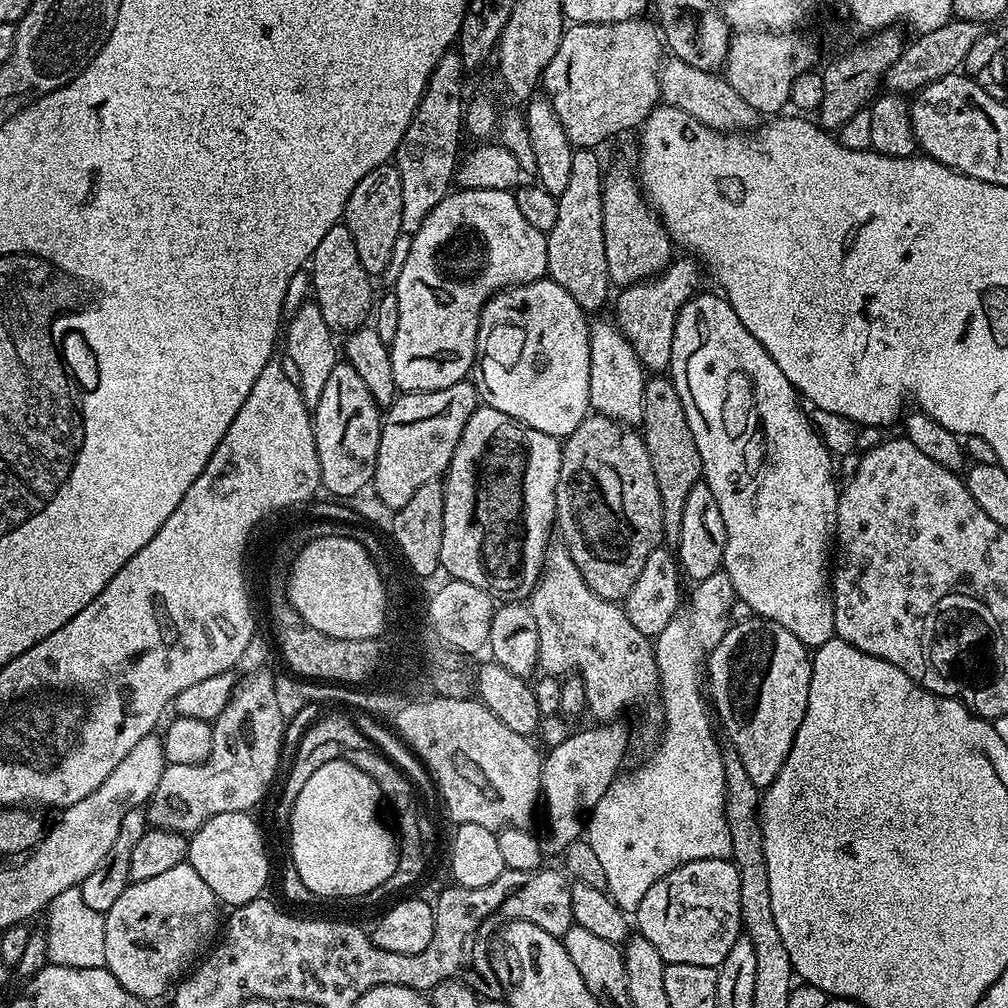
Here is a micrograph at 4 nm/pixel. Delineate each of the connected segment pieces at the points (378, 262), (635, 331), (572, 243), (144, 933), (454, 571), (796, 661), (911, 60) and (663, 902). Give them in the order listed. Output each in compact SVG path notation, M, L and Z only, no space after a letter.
M389 162L370 170L344 207L342 223L354 234L354 246L358 246L358 258L368 275L376 278L386 270L390 254L394 254L394 242L402 226L402 178L395 163Z
M673 259L672 263L658 276L651 280L642 280L623 289L624 292L616 300L616 316L614 322L620 333L634 346L634 354L638 354L640 363L652 374L660 374L671 365L672 343L674 342L674 326L682 306L697 295L702 268L695 259Z
M592 150L573 151L573 164L570 165L570 179L566 190L556 197L558 218L554 228L547 232L548 259L547 275L578 306L582 306L585 314L593 314L608 300L610 281L606 270L606 238L602 234L602 194L604 193L605 169L600 168L597 153Z
M187 862L163 871L162 874L157 874L148 881L136 882L134 892L135 889L136 901L133 902L132 908L117 906L104 913L106 930L104 967L110 974L114 974L114 978L118 978L118 982L130 995L137 1000L151 1002L158 999L164 991L167 993L201 959L202 954L209 951L210 945L218 936L216 927L219 924L221 927L222 924L222 912L220 916L222 908L214 890L210 890L210 886L202 882L198 870L194 870Z
M477 406L474 414L470 414L470 422L466 422L466 430L462 430L462 438L458 438L458 446L454 450L454 458L448 463L448 471L443 477L444 485L444 513L442 514L442 554L440 555L441 569L453 580L461 580L462 582L470 582L470 586L478 586L478 590L487 592L489 596L500 602L524 602L531 597L532 591L536 588L537 582L540 580L540 571L544 568L544 558L548 555L552 532L554 536L554 525L556 523L556 487L558 486L558 474L560 473L560 450L562 444L559 439L550 434L542 434L542 430L534 430L530 426L526 426L522 422L518 422L514 418L510 418L510 414L502 414L502 410L494 410L487 406Z
M758 615L733 623L722 642L706 656L706 688L714 705L715 719L719 727L720 724L724 727L727 743L738 750L742 766L746 766L746 774L750 774L750 782L758 789L772 785L774 778L778 778L778 770L782 770L782 762L786 762L786 754L790 754L794 734L798 734L798 726L802 726L806 714L811 673L808 645L794 638L786 626L778 626L778 622L764 620Z
M951 19L938 30L927 29L919 33L916 41L909 43L904 52L886 70L883 87L892 94L915 94L930 82L938 82L938 78L959 73L964 67L966 53L974 47L974 42L982 38L986 31L985 25L978 22L966 22L965 20Z
M706 858L705 860L695 860L686 862L670 874L666 874L650 890L646 890L646 898L638 906L634 914L634 924L638 927L639 935L645 936L662 954L665 964L685 964L686 966L710 966L717 969L730 954L730 946L742 934L740 923L740 875L736 865L731 859L719 860L718 858Z

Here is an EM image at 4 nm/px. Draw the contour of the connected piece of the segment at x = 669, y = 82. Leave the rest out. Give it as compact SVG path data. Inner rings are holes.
M675 58L665 59L661 65L660 99L667 107L682 110L690 114L690 118L698 118L698 122L725 134L748 132L762 120L762 113L754 110L754 106L750 106L750 102L746 102L746 98L742 98L742 94L738 94L723 75L698 70L698 66L690 66Z

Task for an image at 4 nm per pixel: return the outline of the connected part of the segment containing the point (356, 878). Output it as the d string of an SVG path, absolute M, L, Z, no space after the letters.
M336 759L326 762L326 766L318 766L306 786L298 793L294 802L293 814L286 827L288 840L292 843L292 864L294 875L305 883L306 890L316 898L329 896L332 900L348 900L351 896L367 897L390 874L394 874L396 863L400 860L398 840L386 825L380 821L380 804L382 797L380 788L358 766L347 759Z

